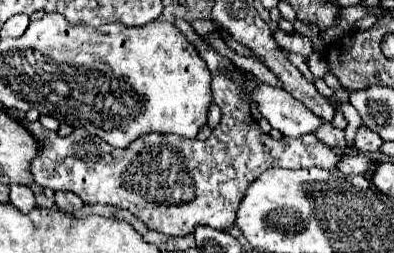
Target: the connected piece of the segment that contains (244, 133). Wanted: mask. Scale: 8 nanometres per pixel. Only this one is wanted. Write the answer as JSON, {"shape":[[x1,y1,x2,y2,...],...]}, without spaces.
{"shape":[[177,19,175,25,185,39,193,43,195,51,213,75,211,91,213,101,221,107,221,123,211,131,211,137,207,141,199,141,179,135,149,133,125,149,115,149,85,129,75,129,69,137,59,137,55,131,47,131,39,121,31,123,17,115,17,121,31,135,35,135,41,149,31,163,35,183,53,191,73,191,85,205,101,203,127,209,153,231,161,231,171,237,185,237,193,233,197,225,209,225,225,231,231,229,235,225,237,207,245,189,265,169,337,169,343,155,337,155,315,135,299,139,283,137,279,141,265,135,251,117,249,105,239,97,243,89,239,89,239,85,225,77,219,69,227,65,229,59,213,51,185,19]]}

